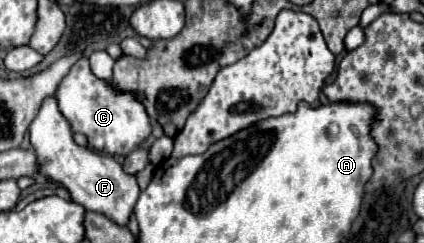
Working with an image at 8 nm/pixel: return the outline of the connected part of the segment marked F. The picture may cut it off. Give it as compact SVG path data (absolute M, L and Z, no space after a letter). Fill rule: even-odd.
M53 97L43 101L41 111L37 113L37 117L29 127L29 135L31 135L31 145L39 159L41 173L45 177L59 181L71 193L73 201L77 201L87 211L103 213L115 223L127 225L127 219L139 197L139 187L135 177L127 175L121 163L117 163L113 157L97 153L89 147L79 147L73 141L73 131L67 119L57 109L57 101Z

